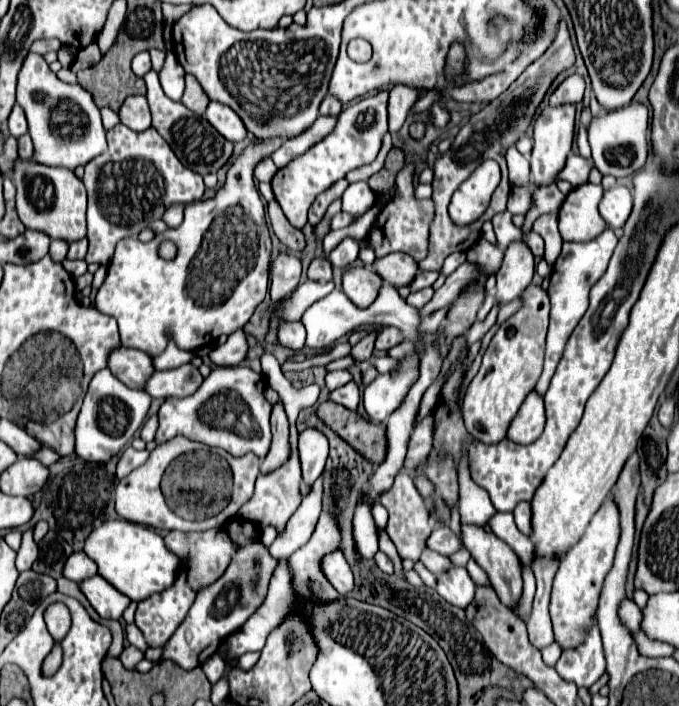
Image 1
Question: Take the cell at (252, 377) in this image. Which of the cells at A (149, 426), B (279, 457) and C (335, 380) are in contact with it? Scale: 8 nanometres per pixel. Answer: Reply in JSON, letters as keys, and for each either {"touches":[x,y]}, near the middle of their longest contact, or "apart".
{"A":{"touches":[157,427]},"B":{"touches":[270,432]},"C":"apart"}

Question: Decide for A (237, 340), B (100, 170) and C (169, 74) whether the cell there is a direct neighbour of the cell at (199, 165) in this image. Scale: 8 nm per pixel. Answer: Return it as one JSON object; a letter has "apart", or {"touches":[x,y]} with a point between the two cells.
{"A":"apart","B":{"touches":[174,153]},"C":{"touches":[163,90]}}

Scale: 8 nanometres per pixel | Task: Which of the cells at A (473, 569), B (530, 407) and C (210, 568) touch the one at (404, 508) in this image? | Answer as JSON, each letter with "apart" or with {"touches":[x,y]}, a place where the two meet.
{"A":"apart","B":"apart","C":"apart"}

